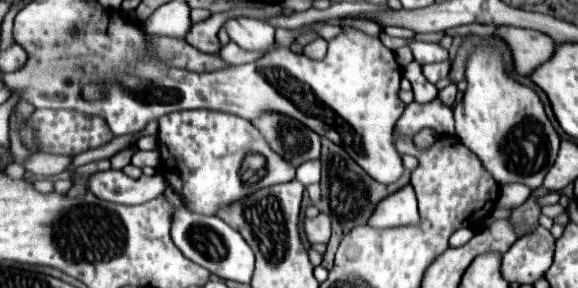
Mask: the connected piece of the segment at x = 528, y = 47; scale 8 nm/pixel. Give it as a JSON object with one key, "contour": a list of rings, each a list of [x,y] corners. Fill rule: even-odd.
{"contour":[[[500,26],[498,36],[502,36],[512,48],[514,68],[520,76],[530,76],[536,66],[548,62],[548,58],[552,58],[558,46],[558,42],[544,32],[516,26]]]}

